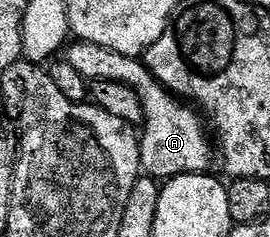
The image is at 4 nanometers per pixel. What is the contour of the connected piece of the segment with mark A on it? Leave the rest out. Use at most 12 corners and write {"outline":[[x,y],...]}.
{"outline":[[69,42],[89,84],[121,83],[142,101],[140,166],[167,181],[211,168],[201,112],[143,61]]}

